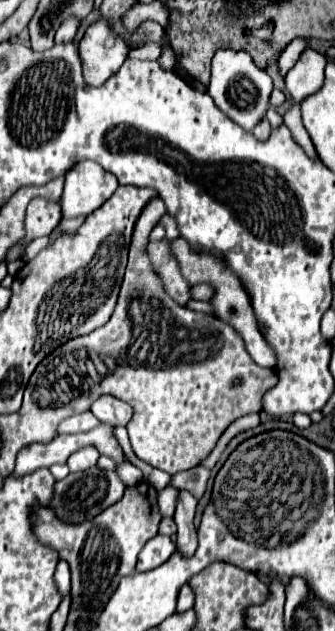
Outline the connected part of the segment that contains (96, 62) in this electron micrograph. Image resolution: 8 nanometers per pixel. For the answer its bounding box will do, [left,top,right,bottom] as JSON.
[80,19,132,87]

